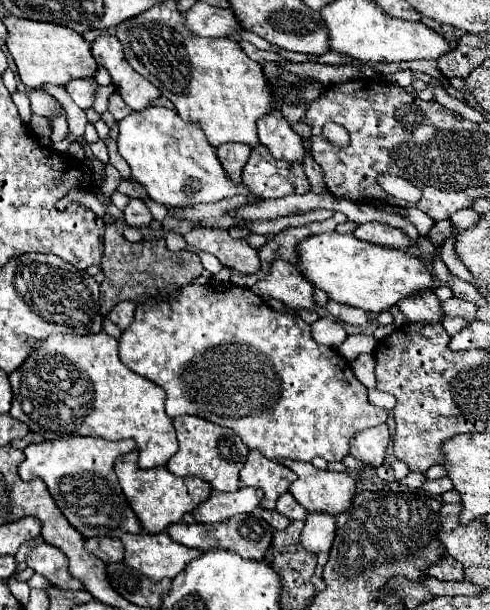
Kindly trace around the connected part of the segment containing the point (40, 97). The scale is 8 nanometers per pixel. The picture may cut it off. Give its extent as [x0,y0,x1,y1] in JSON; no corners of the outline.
[26,89,58,119]

